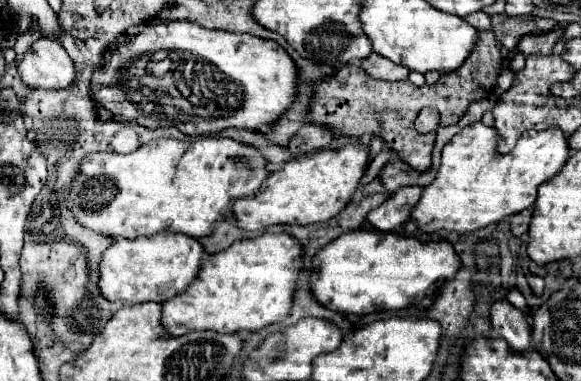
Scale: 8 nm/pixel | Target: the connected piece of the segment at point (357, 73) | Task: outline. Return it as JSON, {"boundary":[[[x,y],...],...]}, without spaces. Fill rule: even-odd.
{"boundary":[[[341,65],[335,67],[335,73],[321,79],[321,83],[313,83],[313,101],[309,105],[309,115],[313,125],[331,127],[335,135],[347,135],[347,137],[361,137],[365,133],[379,135],[385,139],[387,147],[399,155],[403,163],[413,167],[415,171],[425,171],[431,165],[431,149],[435,143],[435,131],[421,135],[415,129],[415,117],[417,113],[431,105],[437,107],[441,113],[441,125],[455,125],[467,111],[469,103],[479,99],[479,95],[445,95],[439,91],[439,87],[423,85],[415,87],[409,81],[379,81],[371,79],[361,71],[361,67],[355,65]]]}

